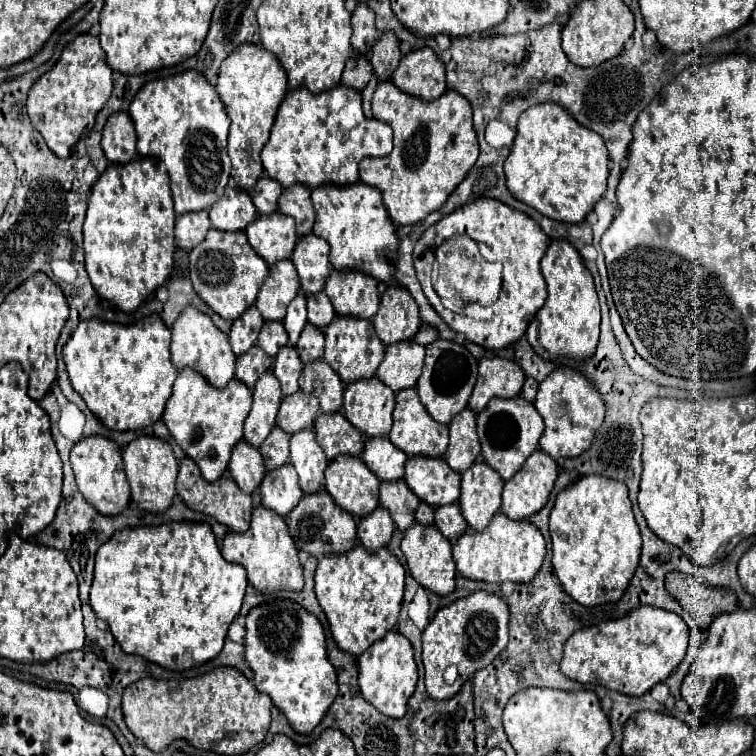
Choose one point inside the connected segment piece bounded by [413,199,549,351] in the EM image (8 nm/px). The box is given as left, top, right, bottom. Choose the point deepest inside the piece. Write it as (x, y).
(516, 240)

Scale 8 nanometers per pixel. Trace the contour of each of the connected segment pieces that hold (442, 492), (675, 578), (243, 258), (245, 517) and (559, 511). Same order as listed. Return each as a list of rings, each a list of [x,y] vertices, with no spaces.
[[[409,457],[405,465],[405,483],[417,497],[433,507],[449,505],[459,499],[461,475],[455,473],[443,457]]]
[[[671,571],[665,577],[665,589],[681,603],[701,631],[705,631],[717,615],[737,609],[737,595],[731,589],[699,583],[687,573]]]
[[[209,229],[205,241],[189,253],[189,277],[195,293],[223,319],[233,321],[255,303],[257,291],[267,279],[267,273],[269,265],[249,245],[243,231]]]
[[[183,457],[179,461],[179,475],[177,475],[177,493],[183,499],[183,503],[193,509],[193,511],[201,511],[205,515],[215,517],[219,523],[227,525],[231,531],[247,531],[249,523],[251,523],[251,509],[253,509],[253,501],[251,495],[243,493],[237,483],[233,483],[231,475],[223,475],[221,479],[209,483],[201,477],[201,471],[197,467],[197,463],[189,457]]]
[[[585,475],[567,485],[549,515],[553,569],[563,591],[585,607],[617,601],[629,585],[641,553],[627,485],[603,475]]]

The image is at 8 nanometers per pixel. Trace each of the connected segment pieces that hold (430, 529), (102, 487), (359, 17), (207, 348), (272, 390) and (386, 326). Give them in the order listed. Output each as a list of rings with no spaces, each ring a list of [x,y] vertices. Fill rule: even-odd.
[[[413,523],[413,527],[409,527],[409,531],[405,531],[405,537],[401,541],[401,551],[407,559],[407,567],[413,575],[413,579],[425,587],[431,589],[437,595],[447,595],[455,589],[455,575],[457,575],[457,567],[453,563],[453,553],[451,553],[451,543],[449,539],[445,539],[441,535],[441,531],[437,531],[435,525],[421,525],[421,523]]]
[[[89,435],[79,439],[71,449],[71,465],[81,495],[89,505],[93,505],[101,515],[119,515],[129,503],[129,483],[123,473],[121,449],[115,441],[101,435]]]
[[[359,3],[351,15],[351,25],[353,25],[353,37],[351,45],[357,53],[367,55],[379,37],[379,31],[375,27],[375,15],[365,7],[365,3]]]
[[[193,305],[185,307],[185,311],[181,311],[175,325],[171,327],[171,335],[173,335],[173,339],[171,339],[171,361],[173,361],[177,371],[191,367],[191,369],[199,371],[201,375],[205,375],[205,379],[209,379],[209,383],[213,387],[225,387],[233,379],[235,353],[231,351],[229,337],[213,325],[209,315],[201,313]]]
[[[265,371],[261,379],[253,387],[253,407],[249,417],[245,419],[245,435],[243,439],[253,447],[259,447],[265,437],[275,427],[275,417],[279,411],[279,403],[283,399],[281,385],[273,371]]]
[[[387,287],[387,291],[381,295],[379,311],[373,317],[373,327],[385,345],[413,339],[413,335],[421,327],[421,317],[417,303],[413,303],[413,297],[409,295],[409,291],[405,291],[405,287]]]

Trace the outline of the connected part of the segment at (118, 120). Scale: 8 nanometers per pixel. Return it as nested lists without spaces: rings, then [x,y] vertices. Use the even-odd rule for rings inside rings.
[[[113,113],[105,123],[101,149],[109,163],[129,163],[137,157],[135,139],[137,135],[131,117],[127,113]]]

